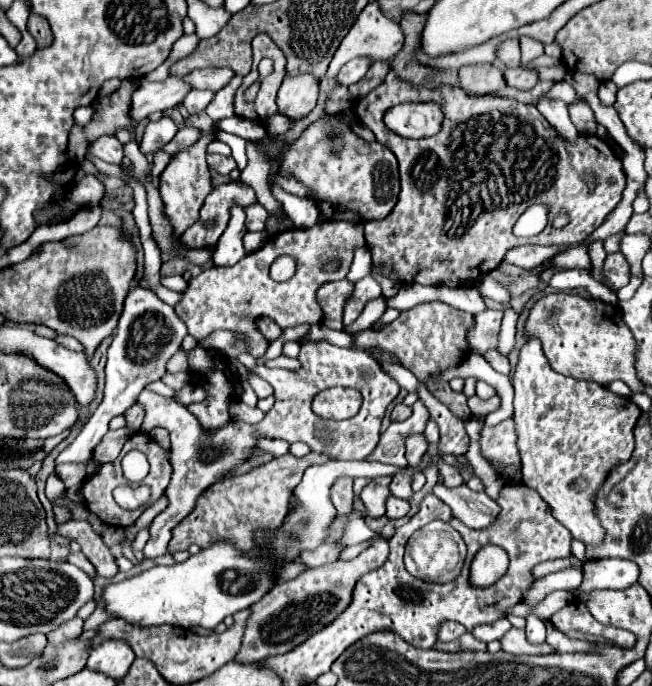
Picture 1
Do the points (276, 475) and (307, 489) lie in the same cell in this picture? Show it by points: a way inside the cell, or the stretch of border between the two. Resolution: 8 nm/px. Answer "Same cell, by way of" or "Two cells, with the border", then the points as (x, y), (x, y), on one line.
Two cells, with the border (293, 495), (294, 488), (301, 482), (308, 466), (326, 464), (326, 462), (331, 462), (333, 459)

